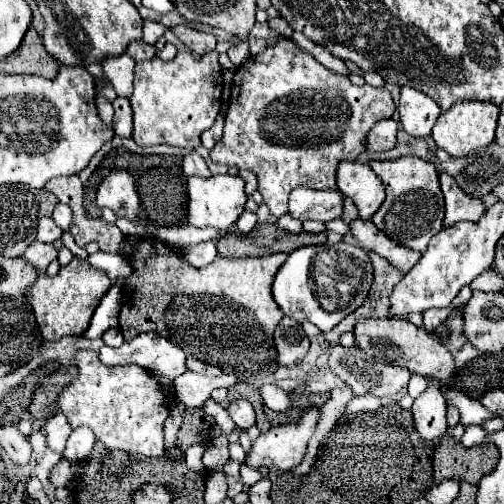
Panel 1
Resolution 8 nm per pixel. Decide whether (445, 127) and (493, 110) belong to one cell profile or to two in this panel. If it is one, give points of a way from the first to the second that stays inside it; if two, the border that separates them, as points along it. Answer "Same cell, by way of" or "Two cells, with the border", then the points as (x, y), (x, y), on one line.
Same cell, by way of (470, 118)

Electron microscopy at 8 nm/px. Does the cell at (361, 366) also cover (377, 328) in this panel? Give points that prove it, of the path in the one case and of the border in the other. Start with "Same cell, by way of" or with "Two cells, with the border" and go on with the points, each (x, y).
Two cells, with the border (356, 346), (359, 349), (362, 349), (368, 356), (371, 356), (374, 360), (386, 364), (396, 365), (399, 367), (406, 367), (412, 374)

